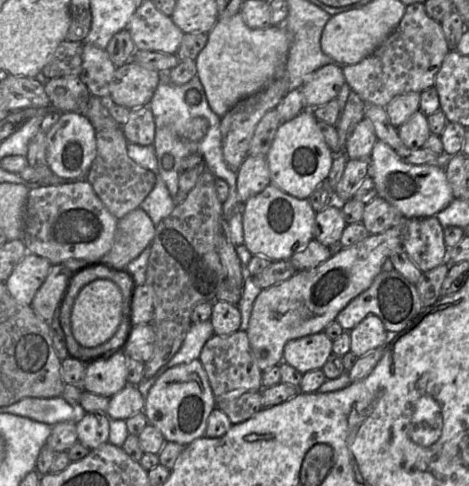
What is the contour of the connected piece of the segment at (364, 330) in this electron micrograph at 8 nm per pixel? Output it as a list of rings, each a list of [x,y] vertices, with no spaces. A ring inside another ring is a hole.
[[[368,315],[350,331],[350,351],[362,357],[376,348],[384,347],[390,336],[379,317]]]

